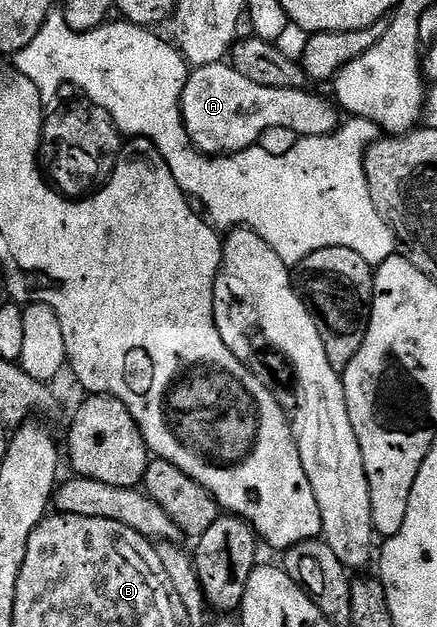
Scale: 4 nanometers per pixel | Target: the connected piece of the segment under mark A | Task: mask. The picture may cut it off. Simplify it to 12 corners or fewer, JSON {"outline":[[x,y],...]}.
{"outline":[[231,63],[189,71],[180,116],[210,157],[274,126],[300,138],[342,124],[329,97],[258,86]]}

